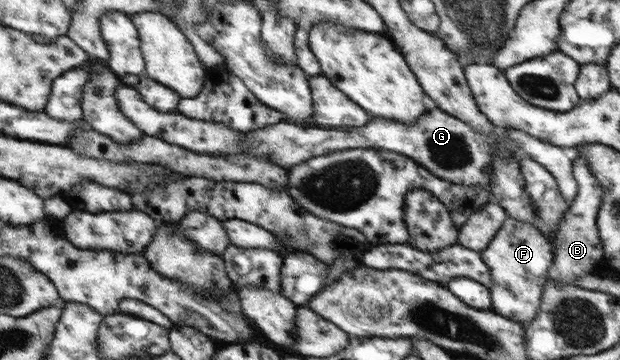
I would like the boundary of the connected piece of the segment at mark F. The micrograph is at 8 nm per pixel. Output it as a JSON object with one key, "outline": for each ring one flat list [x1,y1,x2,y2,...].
{"outline":[[508,216,482,252,482,256,491,275,490,309,516,322,535,321,542,306,549,267,554,264,553,244,536,226]]}

